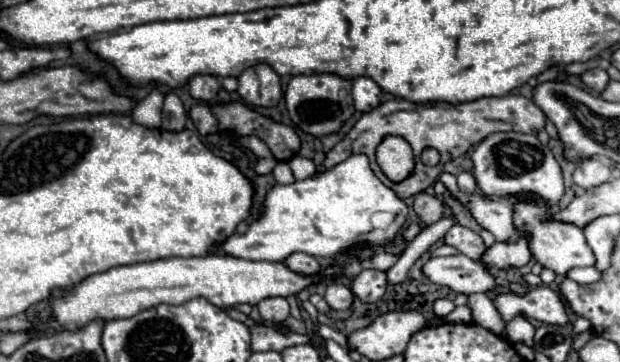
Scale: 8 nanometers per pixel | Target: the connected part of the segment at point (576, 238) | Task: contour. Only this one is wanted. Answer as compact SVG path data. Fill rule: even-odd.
M510 199L510 203L514 205L514 211L516 211L516 229L518 229L518 233L530 237L532 255L546 269L552 269L556 275L566 275L574 267L588 267L588 265L596 263L596 257L594 257L590 245L586 243L586 237L584 237L582 229L572 227L570 223L550 221L548 219L550 209L544 207L540 201L536 201L536 203L518 203L516 199Z

